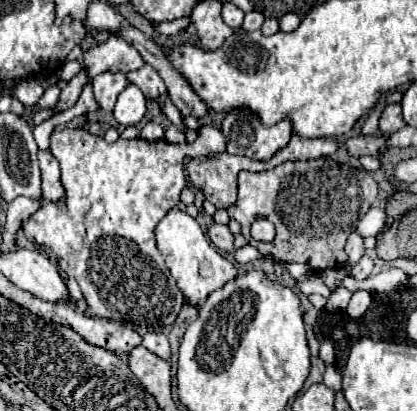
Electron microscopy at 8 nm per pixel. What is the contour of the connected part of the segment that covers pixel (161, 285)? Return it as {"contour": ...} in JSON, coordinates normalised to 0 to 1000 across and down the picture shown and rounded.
{"contour":[[[506,304],[482,309],[468,343],[444,353],[410,353],[396,343],[357,348],[348,338],[295,333],[276,348],[257,348],[247,333],[233,333],[199,309],[127,319],[122,372],[146,397],[146,445],[161,479],[146,494],[103,494],[55,547],[55,567],[74,591],[84,591],[84,601],[103,606],[122,635],[137,635],[141,655],[185,679],[223,766],[314,786],[333,810],[348,810],[343,800],[400,800],[420,786],[444,727],[372,596],[367,557],[381,533],[429,494],[429,474],[444,455],[439,387],[540,367],[535,324]]]}

